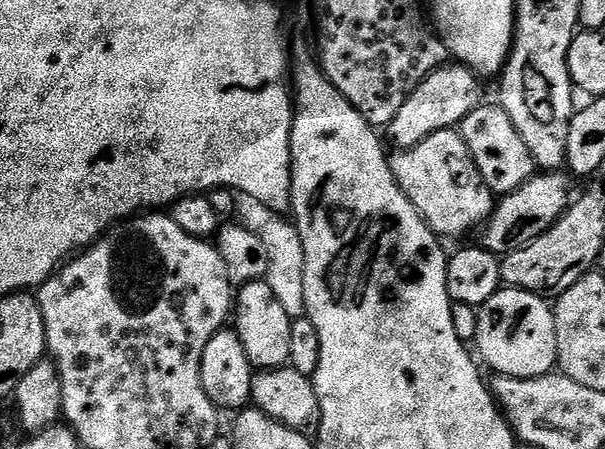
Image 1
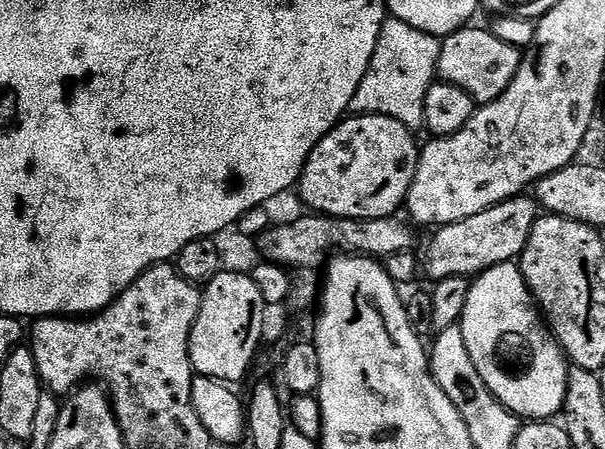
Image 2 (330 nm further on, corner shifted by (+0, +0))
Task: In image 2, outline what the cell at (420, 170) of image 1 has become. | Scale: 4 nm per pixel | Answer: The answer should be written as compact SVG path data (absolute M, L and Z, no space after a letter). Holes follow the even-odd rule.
M349 115L331 128L314 146L298 181L298 193L311 211L325 216L337 216L343 220L365 220L397 215L405 207L408 191L414 182L416 167L420 161L420 148L413 133L402 122L389 116Z

